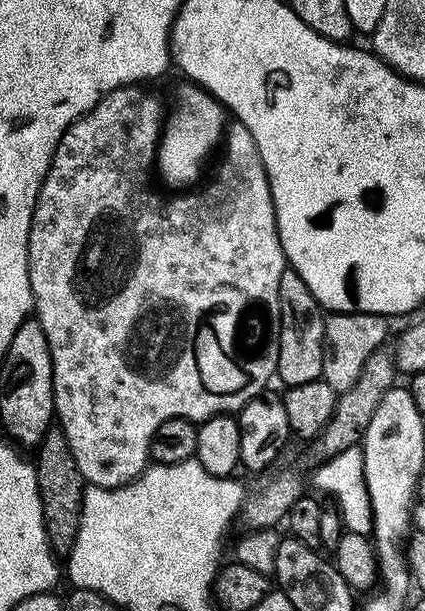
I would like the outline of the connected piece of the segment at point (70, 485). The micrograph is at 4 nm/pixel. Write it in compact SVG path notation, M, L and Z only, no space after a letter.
M59 427L49 429L48 434L40 440L35 453L36 482L40 492L40 506L44 512L45 533L52 552L56 555L67 555L71 553L78 539L86 482L78 471L78 463L70 451L70 443L63 429Z

